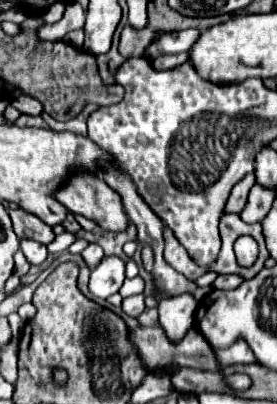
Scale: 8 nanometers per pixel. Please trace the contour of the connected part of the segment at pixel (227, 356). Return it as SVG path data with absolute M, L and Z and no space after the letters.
M238 339L234 345L226 347L226 349L215 349L212 347L214 354L220 360L220 365L228 366L234 364L251 364L256 363L256 357L252 353L252 349L248 347L248 343L244 339Z

